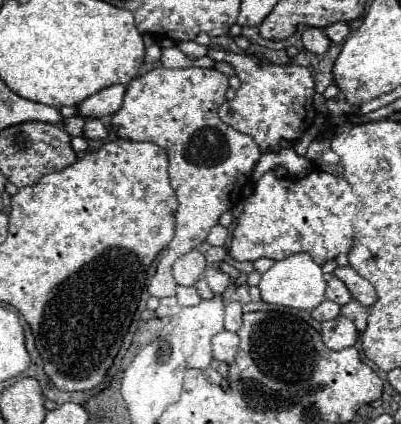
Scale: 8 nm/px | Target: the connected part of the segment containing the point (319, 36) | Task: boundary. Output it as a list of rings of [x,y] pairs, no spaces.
[[[309,27],[305,29],[303,33],[303,45],[307,51],[313,51],[313,53],[325,53],[331,45],[331,39],[325,35],[323,29],[315,29],[315,27]]]

